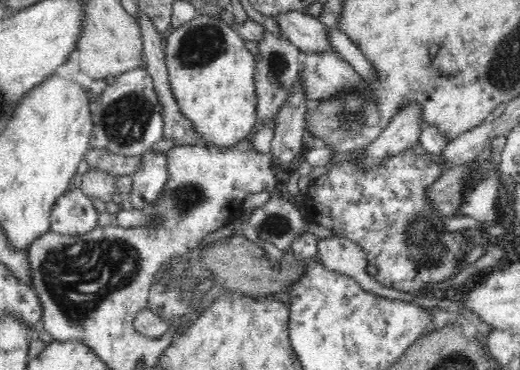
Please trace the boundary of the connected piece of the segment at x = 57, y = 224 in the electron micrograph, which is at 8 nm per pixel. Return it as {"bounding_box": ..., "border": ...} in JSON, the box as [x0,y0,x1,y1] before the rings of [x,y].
{"bounding_box":[50,188,98,236],"border":[[[68,188],[57,198],[51,212],[50,231],[80,236],[86,234],[98,224],[98,212],[92,206],[92,200],[80,188]]]}

